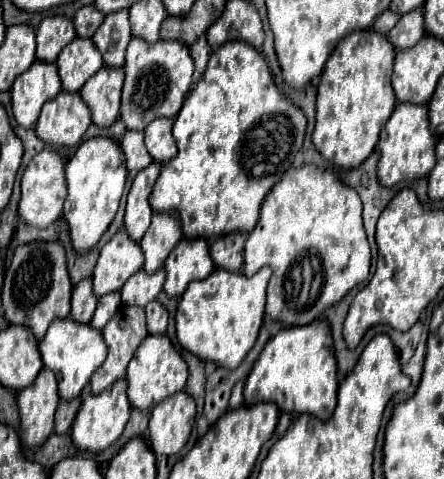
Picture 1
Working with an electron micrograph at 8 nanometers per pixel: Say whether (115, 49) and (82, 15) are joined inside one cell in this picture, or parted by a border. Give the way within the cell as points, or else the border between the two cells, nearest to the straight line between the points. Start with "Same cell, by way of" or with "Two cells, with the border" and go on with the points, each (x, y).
Two cells, with the border (92, 39), (106, 15)

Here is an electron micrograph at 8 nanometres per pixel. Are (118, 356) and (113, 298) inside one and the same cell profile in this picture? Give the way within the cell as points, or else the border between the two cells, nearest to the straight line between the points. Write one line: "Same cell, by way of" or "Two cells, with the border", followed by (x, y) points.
Two cells, with the border (102, 331), (103, 328), (111, 321), (111, 318), (113, 318), (113, 316), (117, 313), (117, 310), (119, 310), (120, 307), (122, 307), (122, 305)

